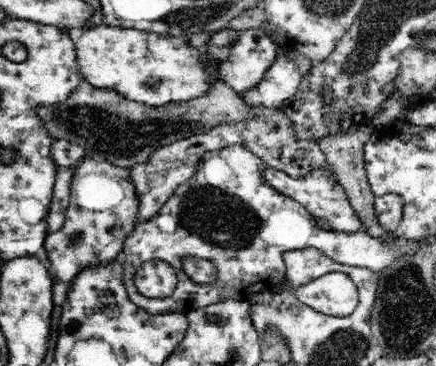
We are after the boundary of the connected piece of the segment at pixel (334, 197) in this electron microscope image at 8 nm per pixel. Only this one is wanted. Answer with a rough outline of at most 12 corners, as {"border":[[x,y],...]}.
{"border":[[268,167],[265,178],[313,217],[364,230],[333,168],[300,178]]}

